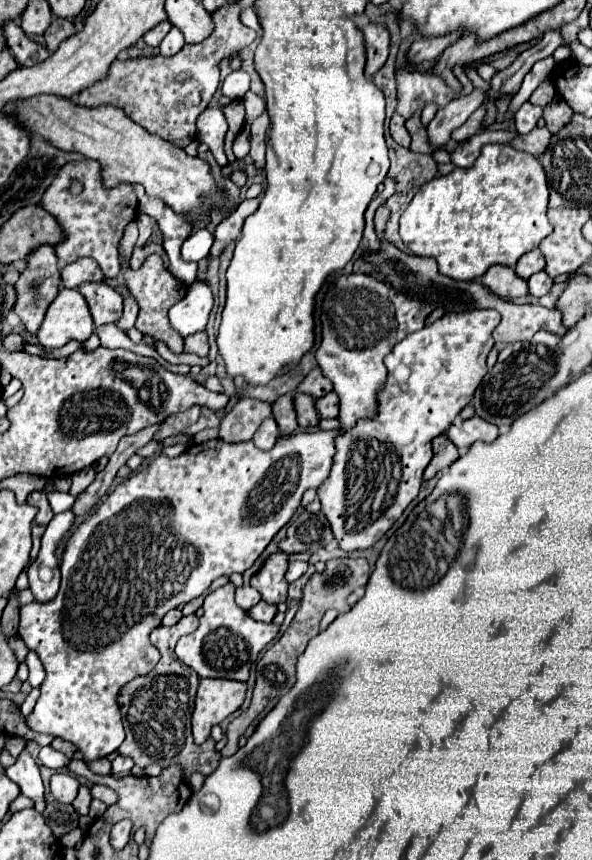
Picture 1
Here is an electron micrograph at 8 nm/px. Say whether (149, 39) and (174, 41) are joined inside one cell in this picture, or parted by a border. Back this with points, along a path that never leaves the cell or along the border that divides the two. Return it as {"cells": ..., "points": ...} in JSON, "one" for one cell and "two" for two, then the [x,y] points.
{"cells":"two","points":[[158,48],[160,46],[160,43],[162,42],[162,39],[166,37],[166,35],[170,32],[170,29],[172,29],[173,26]]}

